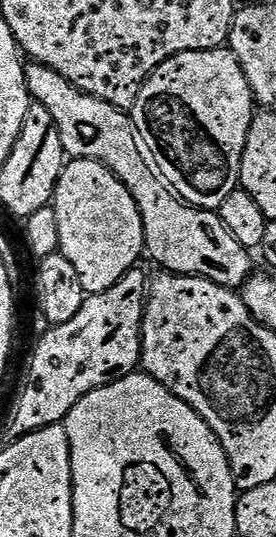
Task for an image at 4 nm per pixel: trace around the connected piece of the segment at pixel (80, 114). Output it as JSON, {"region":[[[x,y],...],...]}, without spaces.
{"region":[[[36,63],[26,64],[25,82],[29,88],[30,98],[35,99],[36,104],[48,105],[51,108],[51,119],[55,119],[58,127],[65,125],[65,120],[70,117],[73,125],[81,129],[81,141],[65,141],[65,151],[73,159],[92,159],[100,161],[105,165],[120,181],[131,191],[135,203],[139,207],[139,215],[143,219],[143,231],[145,232],[144,252],[149,253],[162,265],[162,270],[168,271],[173,275],[184,275],[187,277],[205,277],[211,283],[222,285],[225,289],[234,291],[240,290],[246,281],[249,280],[254,272],[253,261],[250,250],[244,249],[227,231],[227,227],[221,222],[220,216],[216,212],[208,209],[199,209],[196,205],[189,205],[186,201],[181,200],[164,180],[159,176],[152,160],[147,156],[137,135],[137,129],[133,126],[132,116],[124,109],[116,109],[111,103],[107,103],[98,97],[91,97],[81,89],[63,79],[53,69],[45,65]]]}

